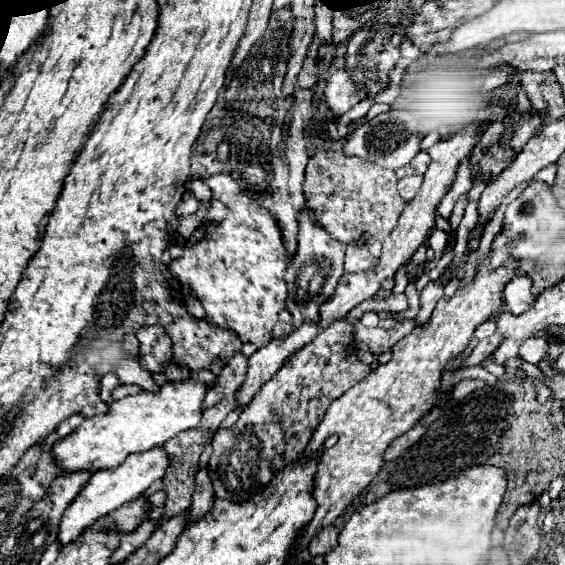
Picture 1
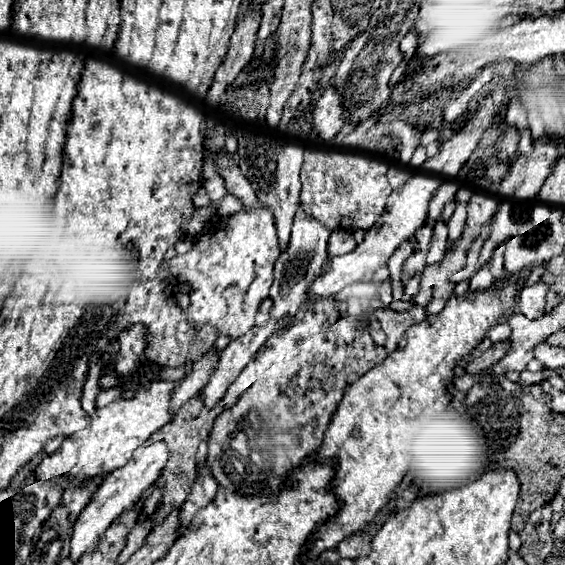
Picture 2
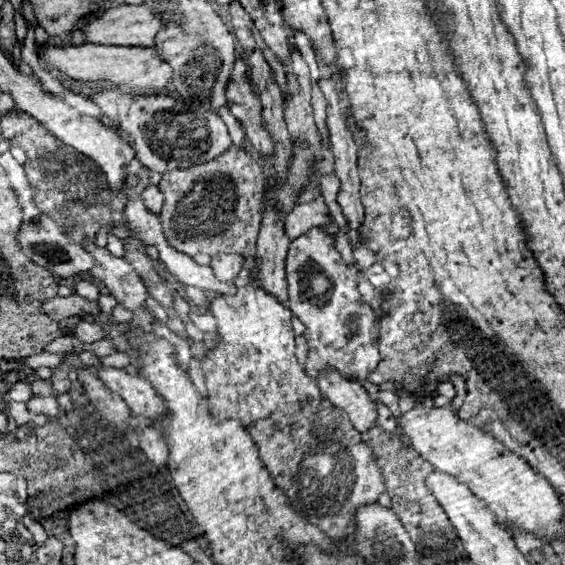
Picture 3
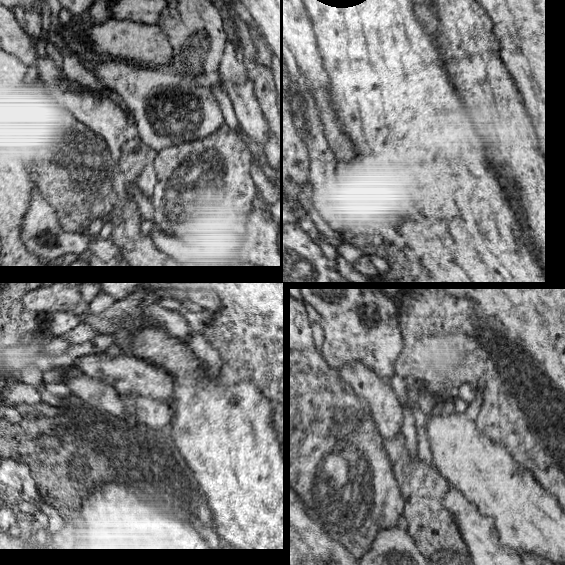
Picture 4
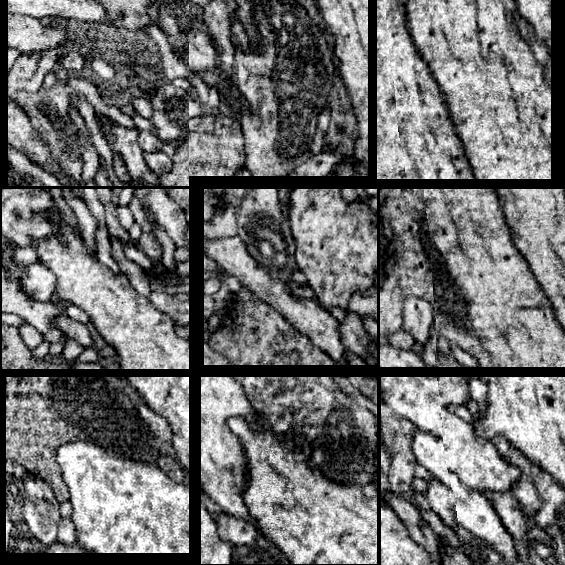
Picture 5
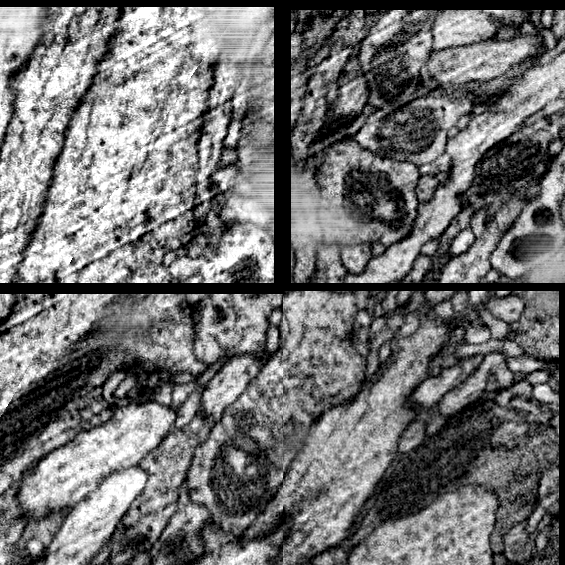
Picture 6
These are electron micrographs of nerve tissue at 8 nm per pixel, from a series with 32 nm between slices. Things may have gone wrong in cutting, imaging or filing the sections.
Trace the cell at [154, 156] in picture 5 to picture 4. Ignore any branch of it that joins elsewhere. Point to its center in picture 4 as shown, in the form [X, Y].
[146, 178]

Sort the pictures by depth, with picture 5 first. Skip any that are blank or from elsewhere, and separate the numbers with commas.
5, 1, 2, 6, 3, 4

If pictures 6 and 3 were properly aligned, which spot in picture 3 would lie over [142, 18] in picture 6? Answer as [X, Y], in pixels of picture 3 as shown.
[398, 6]

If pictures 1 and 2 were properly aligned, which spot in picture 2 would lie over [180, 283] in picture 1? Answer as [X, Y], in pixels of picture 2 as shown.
[178, 279]

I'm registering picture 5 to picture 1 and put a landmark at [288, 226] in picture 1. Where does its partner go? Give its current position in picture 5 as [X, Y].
[286, 196]

